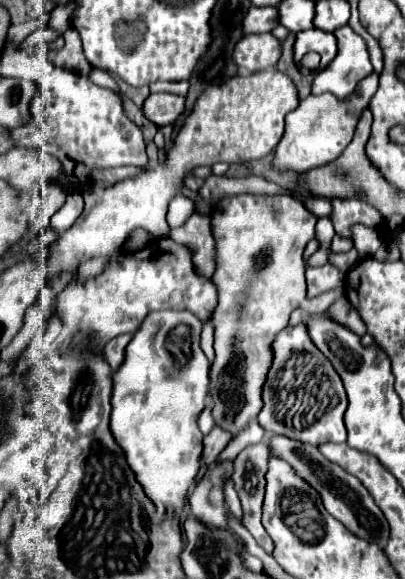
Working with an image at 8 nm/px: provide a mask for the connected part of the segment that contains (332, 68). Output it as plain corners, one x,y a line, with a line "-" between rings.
348,25
336,29
334,35
338,39
338,55
328,65
328,69
316,75
312,93
332,93
338,99
346,99
354,91
356,83
372,71
372,63
368,59
364,39
356,35

